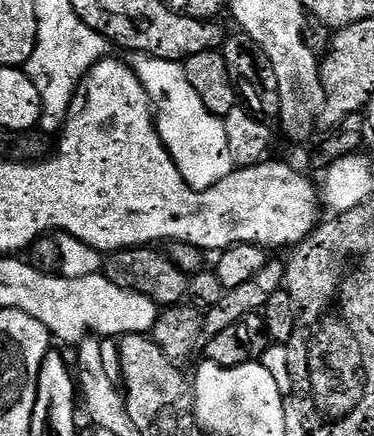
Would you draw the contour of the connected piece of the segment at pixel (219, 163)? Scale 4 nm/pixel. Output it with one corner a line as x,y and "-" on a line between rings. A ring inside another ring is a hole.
135,54
132,59
129,65
151,98
155,126
183,179
194,190
208,190
225,180
237,169
233,156
229,156
225,124
201,104
201,96
197,96
193,84
189,84
189,76
185,76
183,62
150,58
147,54

